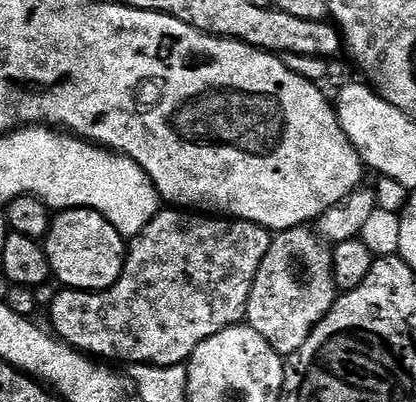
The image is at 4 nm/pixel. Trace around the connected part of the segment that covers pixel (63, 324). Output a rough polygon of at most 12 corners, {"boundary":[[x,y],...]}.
{"boundary":[[161,209],[105,291],[46,315],[100,361],[178,367],[245,322],[274,235]]}

